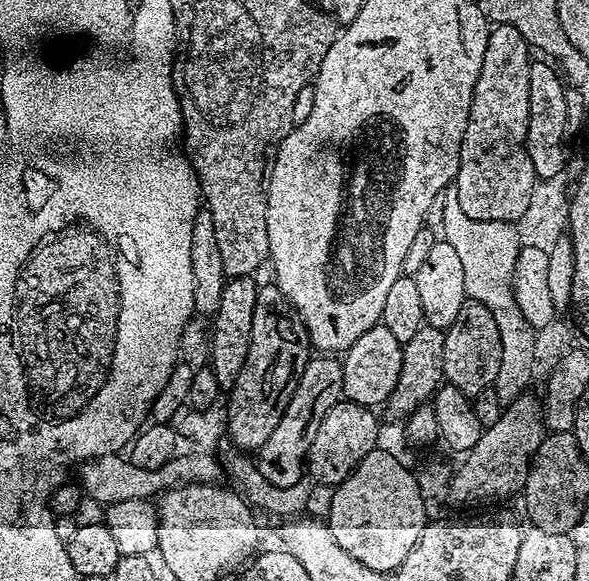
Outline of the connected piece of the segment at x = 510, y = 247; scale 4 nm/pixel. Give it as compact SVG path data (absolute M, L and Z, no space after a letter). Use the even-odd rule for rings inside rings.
M454 187L445 188L444 210L440 223L443 242L453 246L462 264L465 274L466 297L477 300L493 311L495 324L498 325L502 340L502 364L492 390L501 406L508 406L526 390L530 381L530 371L537 364L535 357L535 330L528 326L525 317L516 305L513 291L513 277L516 275L517 258L520 256L521 243L518 228L513 223L475 221L467 218L458 204L458 195Z

